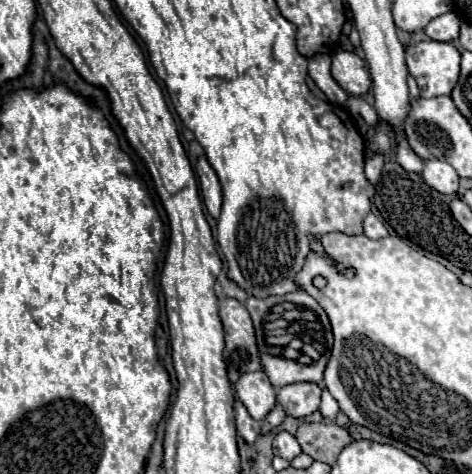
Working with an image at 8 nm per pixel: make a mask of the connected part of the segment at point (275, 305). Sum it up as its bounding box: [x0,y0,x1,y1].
[246,289,332,389]

